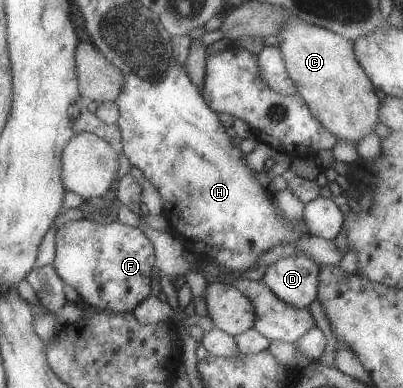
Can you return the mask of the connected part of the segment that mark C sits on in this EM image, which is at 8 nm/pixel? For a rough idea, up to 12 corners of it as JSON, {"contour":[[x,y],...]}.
{"contour":[[284,21],[280,53],[312,115],[358,145],[380,123],[352,40]]}

